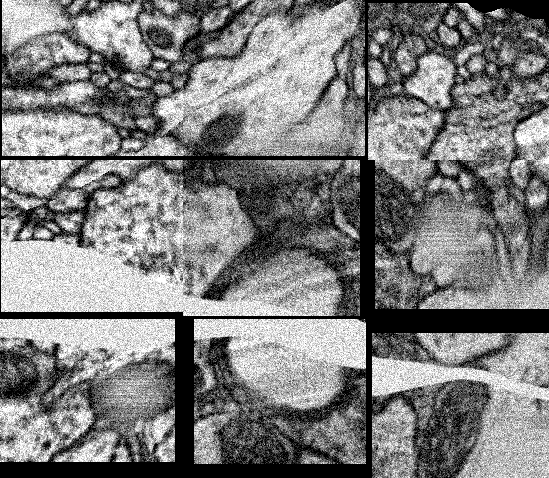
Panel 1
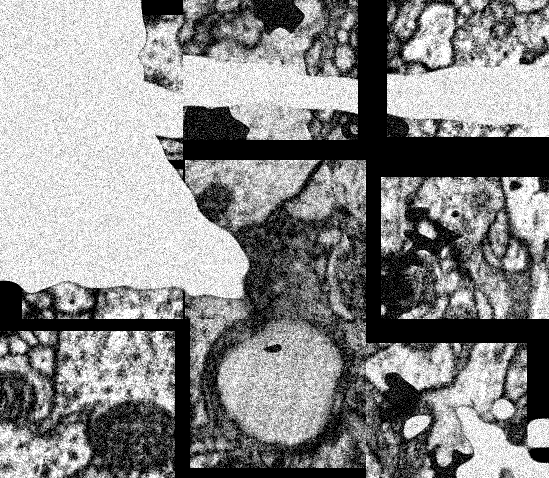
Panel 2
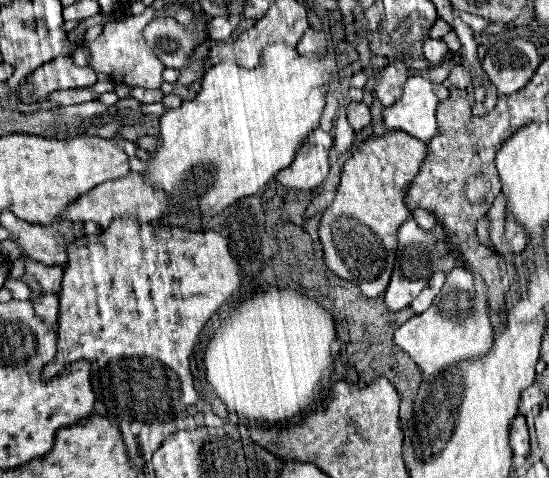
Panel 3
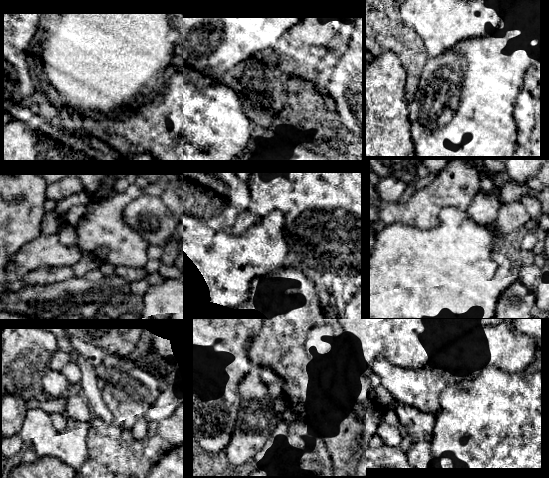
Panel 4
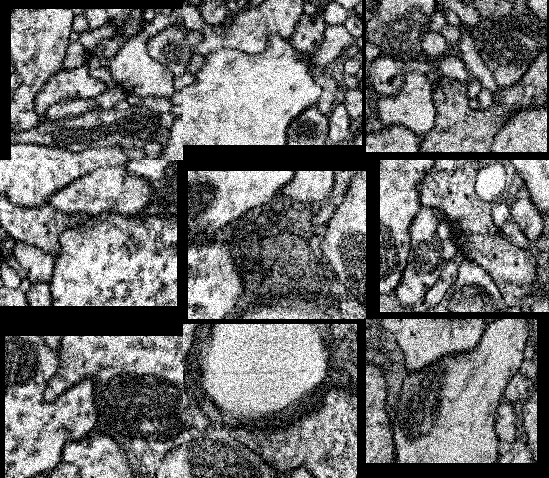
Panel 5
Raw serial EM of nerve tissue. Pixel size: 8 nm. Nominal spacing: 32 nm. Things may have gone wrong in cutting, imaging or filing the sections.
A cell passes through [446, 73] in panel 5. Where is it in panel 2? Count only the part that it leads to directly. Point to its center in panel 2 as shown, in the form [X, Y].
[480, 0]

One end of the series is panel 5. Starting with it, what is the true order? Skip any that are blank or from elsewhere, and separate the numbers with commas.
5, 4, 3, 2, 1

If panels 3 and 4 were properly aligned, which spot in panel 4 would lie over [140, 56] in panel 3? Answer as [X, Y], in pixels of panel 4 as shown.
[124, 234]

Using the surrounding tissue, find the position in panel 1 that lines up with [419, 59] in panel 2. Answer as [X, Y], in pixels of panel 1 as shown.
[420, 97]

